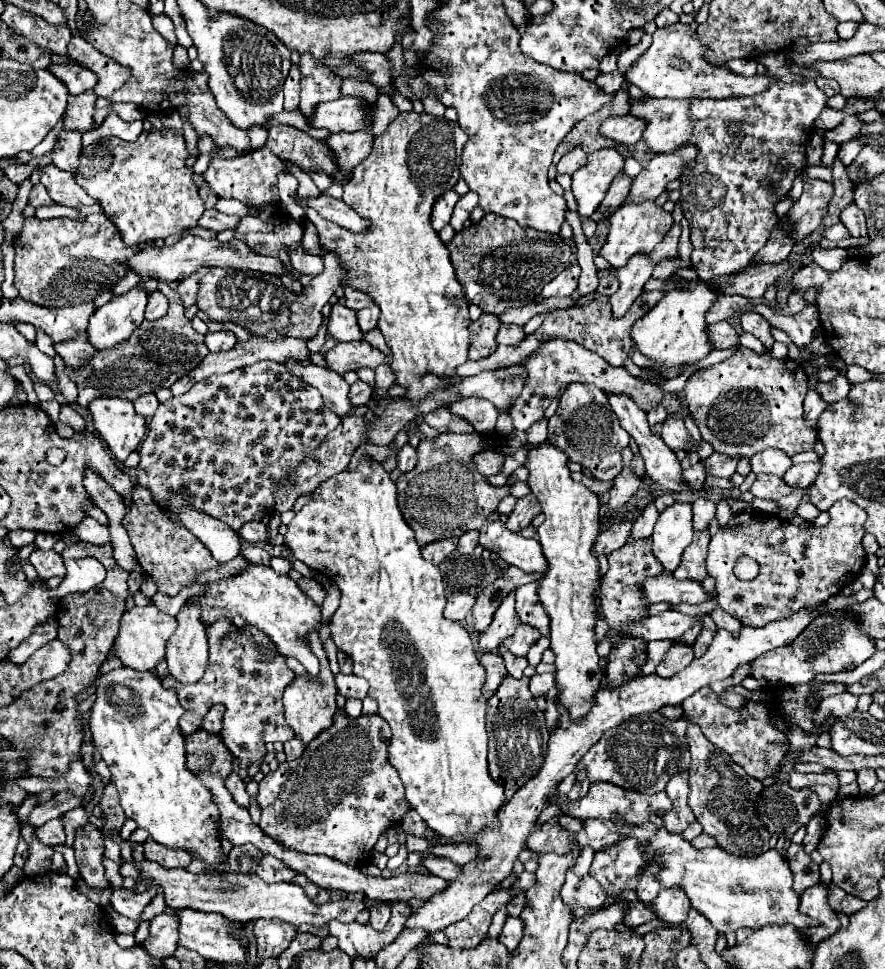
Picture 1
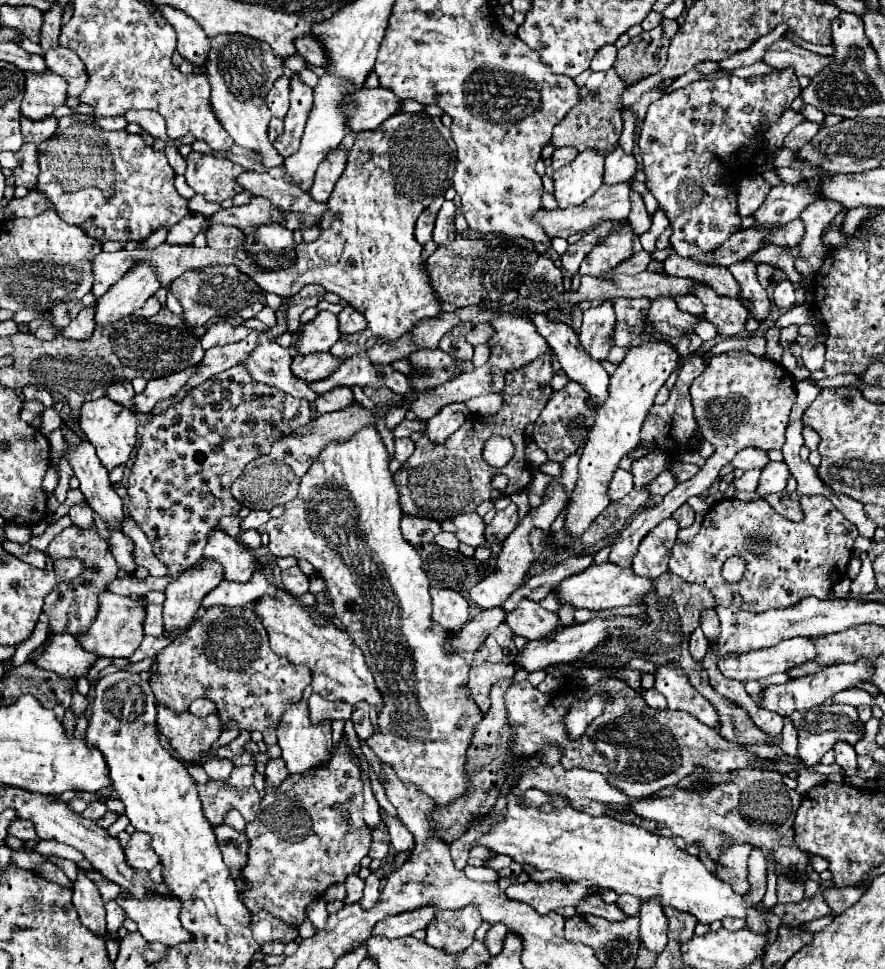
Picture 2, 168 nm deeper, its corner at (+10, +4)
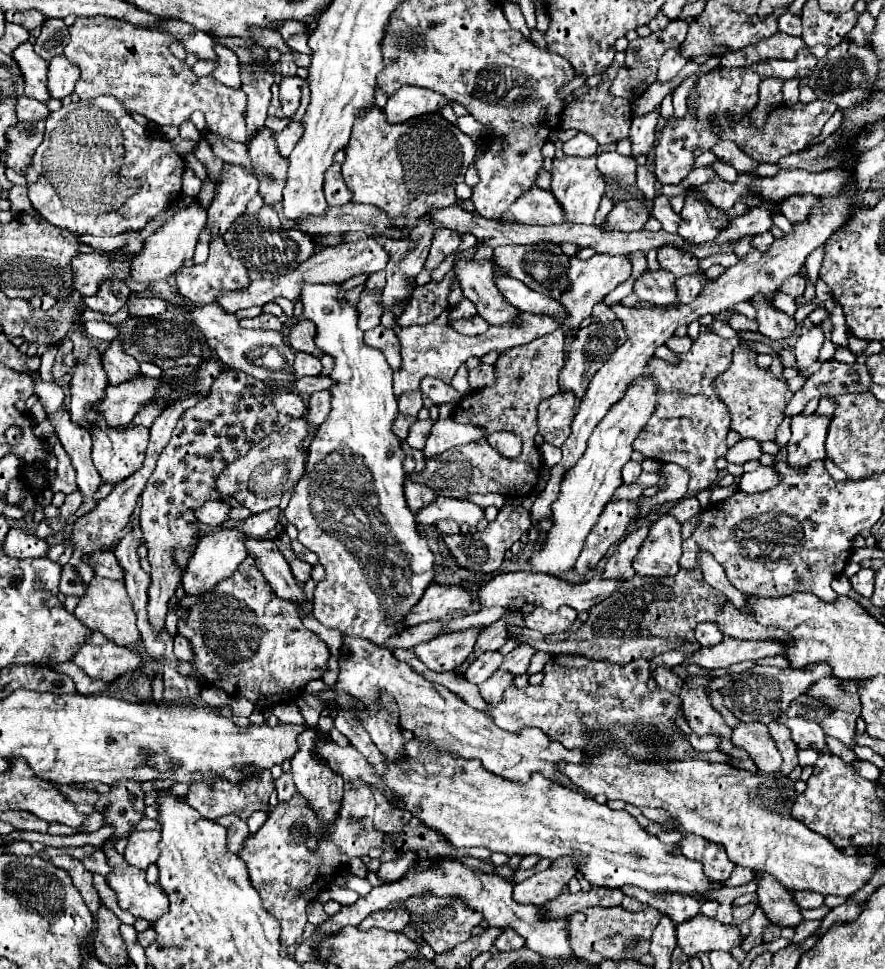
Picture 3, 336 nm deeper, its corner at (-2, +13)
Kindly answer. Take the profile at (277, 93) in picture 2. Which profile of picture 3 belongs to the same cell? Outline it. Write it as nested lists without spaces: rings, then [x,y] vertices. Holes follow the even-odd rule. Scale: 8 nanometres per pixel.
[[[283,77],[283,81],[279,83],[279,101],[283,105],[283,115],[287,119],[291,119],[291,115],[299,107],[301,87],[303,87],[303,79],[301,77]]]

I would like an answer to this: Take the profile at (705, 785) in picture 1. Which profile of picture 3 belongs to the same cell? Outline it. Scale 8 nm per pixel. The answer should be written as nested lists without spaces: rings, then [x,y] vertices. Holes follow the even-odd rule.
[[[766,874],[759,879],[757,897],[759,907],[773,923],[781,927],[797,927],[803,921],[803,915],[791,897],[791,891],[783,887],[773,875]]]

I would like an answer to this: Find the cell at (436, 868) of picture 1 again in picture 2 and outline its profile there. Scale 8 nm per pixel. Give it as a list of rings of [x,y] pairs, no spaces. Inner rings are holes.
[[[385,818],[383,820],[385,824],[387,824],[387,828],[389,828],[389,836],[391,836],[391,846],[393,846],[393,850],[395,852],[413,852],[415,850],[415,838],[413,838],[413,834],[403,826],[403,822],[401,820],[395,820],[395,818]]]

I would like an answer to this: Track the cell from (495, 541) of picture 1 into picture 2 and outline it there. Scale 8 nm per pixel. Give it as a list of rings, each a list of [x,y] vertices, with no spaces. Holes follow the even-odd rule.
[[[471,512],[471,514],[461,514],[461,516],[455,516],[451,520],[445,520],[441,524],[443,530],[447,532],[453,532],[457,534],[457,538],[463,542],[463,544],[469,544],[473,548],[479,548],[487,542],[487,536],[485,536],[485,522],[483,518],[477,514],[477,512]]]

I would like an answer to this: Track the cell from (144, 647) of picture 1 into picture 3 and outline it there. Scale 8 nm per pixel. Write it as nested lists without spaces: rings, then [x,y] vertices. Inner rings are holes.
[[[93,577],[91,583],[87,585],[85,595],[79,599],[79,603],[77,603],[73,613],[91,631],[103,633],[107,639],[111,639],[117,645],[131,645],[131,643],[135,643],[141,637],[137,627],[135,627],[133,605],[131,605],[131,599],[127,595],[127,589],[123,587],[123,581]]]

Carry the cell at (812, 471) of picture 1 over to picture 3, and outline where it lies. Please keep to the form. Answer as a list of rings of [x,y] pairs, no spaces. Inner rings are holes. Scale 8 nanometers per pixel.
[[[761,465],[759,469],[755,469],[751,473],[743,473],[743,477],[739,479],[739,491],[745,491],[745,493],[767,491],[767,487],[775,487],[775,469],[773,467]]]

